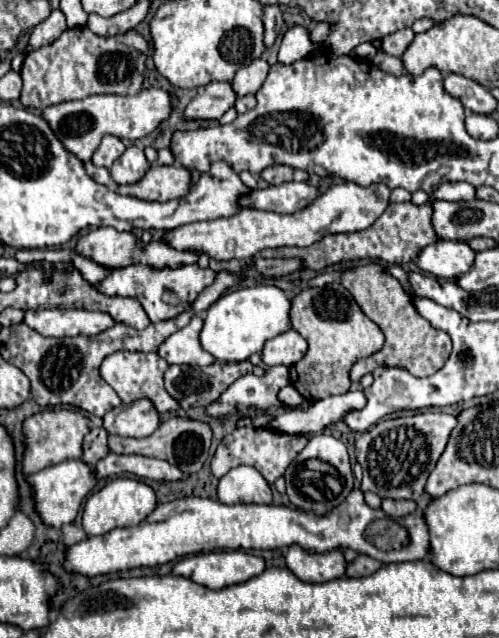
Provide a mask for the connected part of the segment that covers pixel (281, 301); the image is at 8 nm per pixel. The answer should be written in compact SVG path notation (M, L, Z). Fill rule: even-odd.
M254 286L254 288L232 290L220 296L206 310L204 328L200 332L200 344L220 362L248 360L252 354L262 352L266 340L290 328L288 312L290 312L290 300L276 286Z

